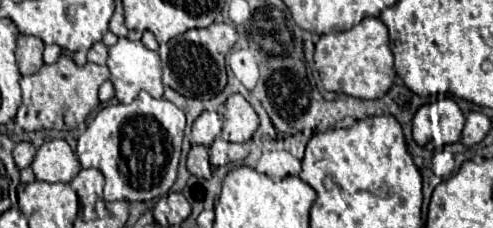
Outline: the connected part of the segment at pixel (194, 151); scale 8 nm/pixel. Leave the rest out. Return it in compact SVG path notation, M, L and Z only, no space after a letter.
M191 146L187 154L187 170L199 178L211 178L209 152L205 146Z

